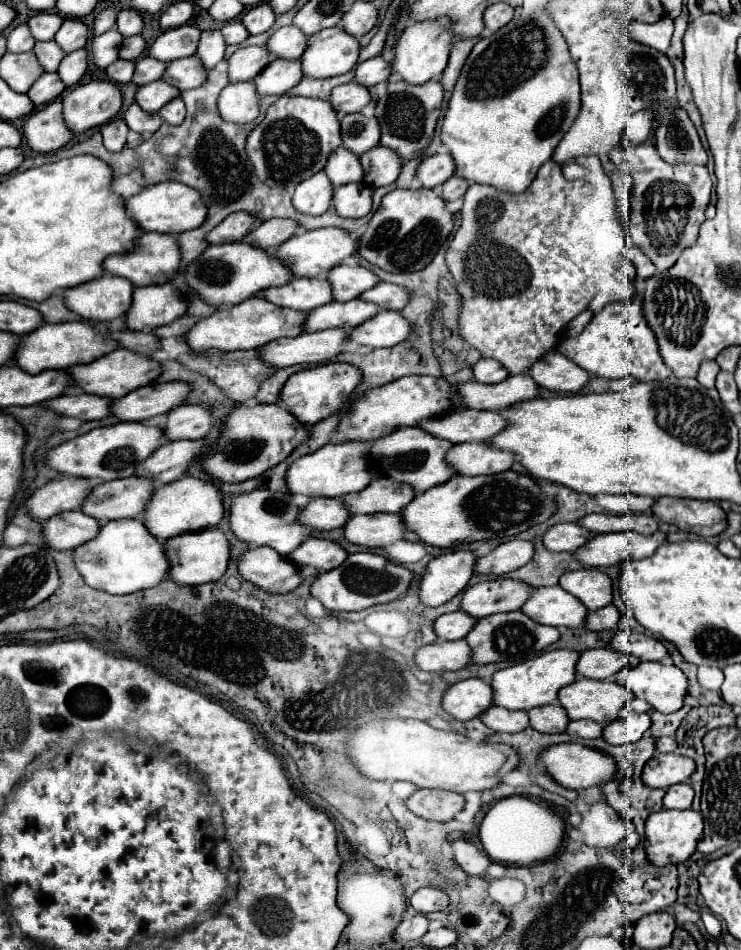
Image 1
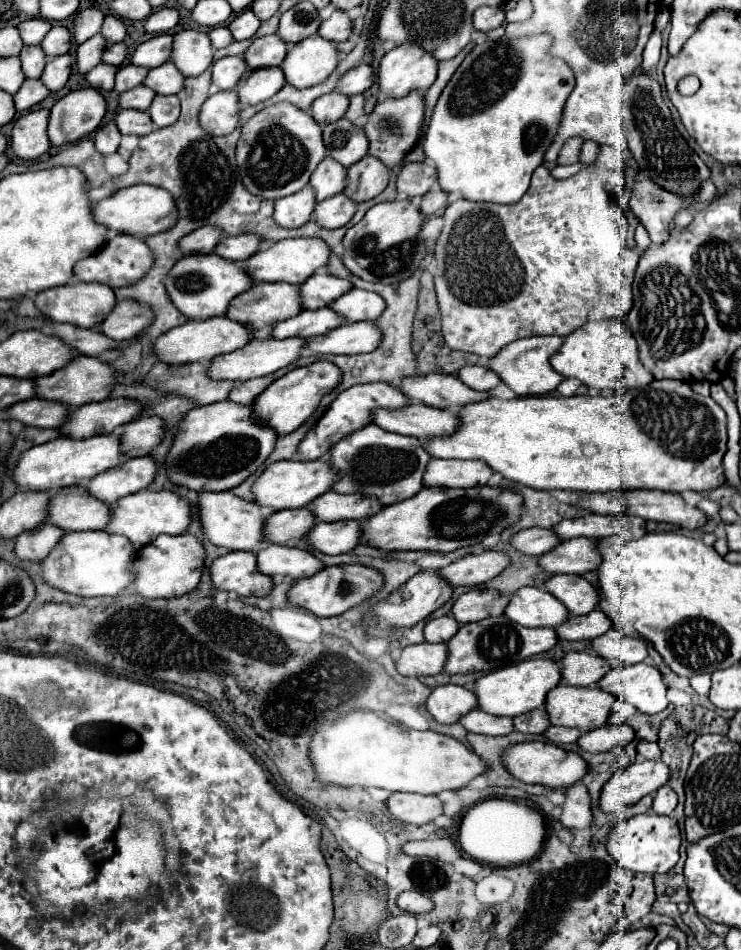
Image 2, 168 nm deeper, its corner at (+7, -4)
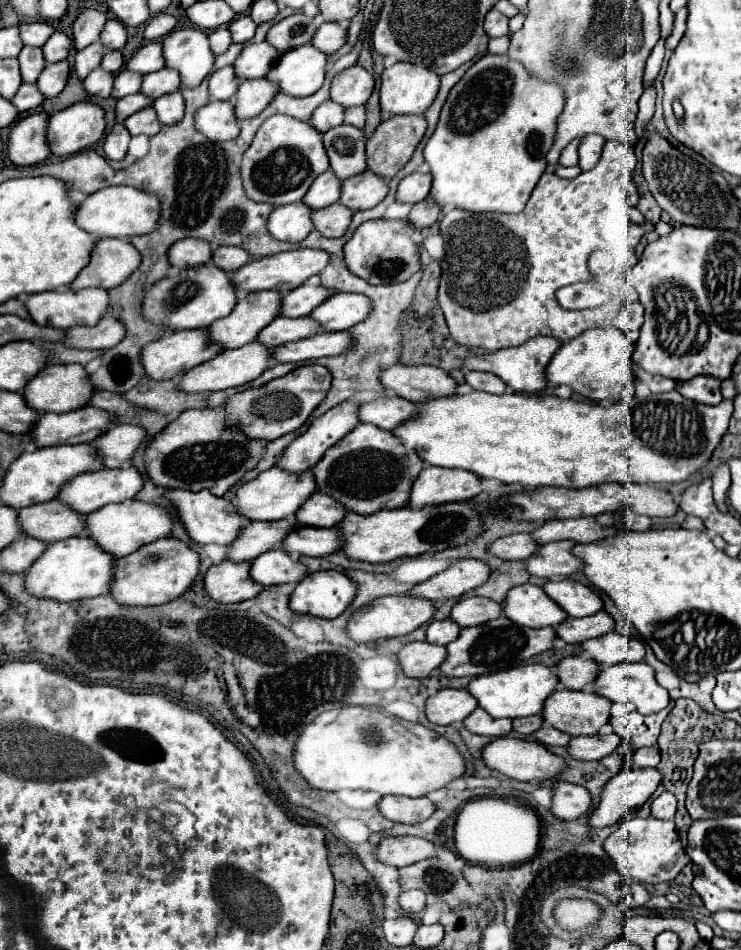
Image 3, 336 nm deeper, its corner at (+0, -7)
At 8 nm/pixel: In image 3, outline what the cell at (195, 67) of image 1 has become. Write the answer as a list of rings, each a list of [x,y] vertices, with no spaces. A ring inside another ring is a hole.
[[[163,68],[143,76],[143,86],[141,86],[141,90],[151,98],[173,94],[173,90],[179,88],[181,88],[181,76],[173,68]]]

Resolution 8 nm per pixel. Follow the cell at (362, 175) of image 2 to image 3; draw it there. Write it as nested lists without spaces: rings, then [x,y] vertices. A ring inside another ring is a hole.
[[[371,170],[359,172],[347,180],[343,180],[343,190],[339,202],[353,212],[369,210],[377,206],[389,192],[389,184],[385,178],[377,176]]]

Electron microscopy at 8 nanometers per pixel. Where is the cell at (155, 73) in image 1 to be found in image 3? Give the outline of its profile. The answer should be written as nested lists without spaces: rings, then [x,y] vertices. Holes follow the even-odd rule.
[[[121,70],[119,74],[115,74],[115,84],[113,84],[113,94],[115,98],[123,98],[129,94],[137,94],[141,90],[141,80],[143,74],[139,72],[131,72],[131,70]]]

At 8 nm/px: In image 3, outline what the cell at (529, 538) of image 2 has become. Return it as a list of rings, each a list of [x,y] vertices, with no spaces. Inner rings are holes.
[[[513,534],[489,544],[489,552],[503,560],[527,560],[537,550],[539,544],[533,540],[531,534]]]

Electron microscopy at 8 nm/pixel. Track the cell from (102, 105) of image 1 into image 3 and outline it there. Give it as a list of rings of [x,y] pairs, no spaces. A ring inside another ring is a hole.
[[[77,102],[49,118],[47,142],[55,156],[69,156],[99,142],[103,132],[103,108],[93,102]]]

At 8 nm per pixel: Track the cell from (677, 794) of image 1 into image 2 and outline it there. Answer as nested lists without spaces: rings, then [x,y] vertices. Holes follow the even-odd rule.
[[[664,785],[656,791],[656,797],[652,801],[652,811],[658,815],[672,815],[676,803],[678,803],[676,793],[668,785]]]

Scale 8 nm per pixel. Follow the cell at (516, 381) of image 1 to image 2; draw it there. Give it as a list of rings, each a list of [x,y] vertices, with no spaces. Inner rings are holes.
[[[442,373],[406,377],[400,383],[400,391],[416,403],[424,403],[436,409],[456,409],[488,397],[488,393],[466,387],[458,377]]]

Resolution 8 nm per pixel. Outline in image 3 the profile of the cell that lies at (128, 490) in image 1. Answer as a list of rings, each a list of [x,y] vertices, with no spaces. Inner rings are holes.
[[[53,498],[37,506],[27,506],[19,512],[21,526],[27,536],[45,542],[57,542],[85,532],[85,520],[63,500]]]

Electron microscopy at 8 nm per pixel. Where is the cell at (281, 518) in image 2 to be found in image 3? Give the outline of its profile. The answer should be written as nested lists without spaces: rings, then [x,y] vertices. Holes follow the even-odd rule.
[[[275,520],[275,522],[249,522],[239,538],[229,546],[229,560],[255,560],[259,554],[279,548],[285,536],[297,528],[295,520]]]

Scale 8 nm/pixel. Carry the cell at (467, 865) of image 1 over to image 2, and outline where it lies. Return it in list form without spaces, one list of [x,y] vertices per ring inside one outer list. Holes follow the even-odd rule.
[[[426,839],[426,841],[408,841],[402,847],[402,853],[406,855],[418,855],[418,857],[432,857],[444,863],[452,863],[460,857],[458,849],[454,847],[452,839]]]

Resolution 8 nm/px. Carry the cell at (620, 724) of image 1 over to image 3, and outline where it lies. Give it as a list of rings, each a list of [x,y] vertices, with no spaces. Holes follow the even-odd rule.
[[[613,732],[609,736],[581,736],[569,742],[569,754],[577,760],[601,760],[619,746],[621,738]]]

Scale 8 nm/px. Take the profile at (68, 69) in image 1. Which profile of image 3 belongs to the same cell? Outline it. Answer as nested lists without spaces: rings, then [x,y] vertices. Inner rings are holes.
[[[61,60],[57,64],[45,66],[45,70],[41,72],[41,76],[37,80],[37,86],[45,94],[45,98],[53,98],[65,88],[67,78],[69,78],[69,62]]]

